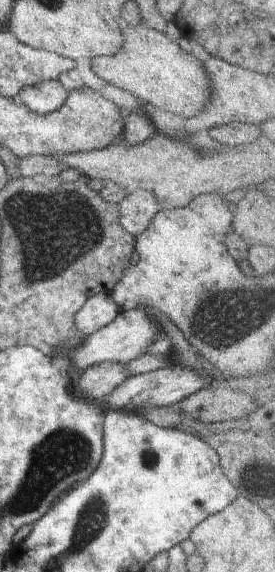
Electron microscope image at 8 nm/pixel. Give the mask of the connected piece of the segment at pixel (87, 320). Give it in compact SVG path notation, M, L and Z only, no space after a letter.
M98 294L88 298L74 321L84 337L87 337L114 321L120 311L120 307L114 303L111 294Z

